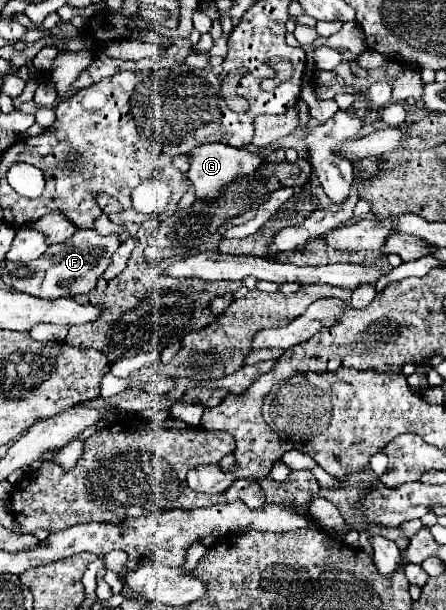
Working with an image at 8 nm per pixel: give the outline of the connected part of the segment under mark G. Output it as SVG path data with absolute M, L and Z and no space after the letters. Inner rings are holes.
M204 143L204 145L196 147L192 153L188 153L188 163L190 163L188 177L194 183L196 191L200 191L200 193L196 193L196 197L202 197L202 199L218 197L224 185L228 185L236 175L254 173L254 169L258 169L270 153L272 153L270 147L264 147L262 151L250 153L246 149L234 149L234 147L224 145L224 143Z

